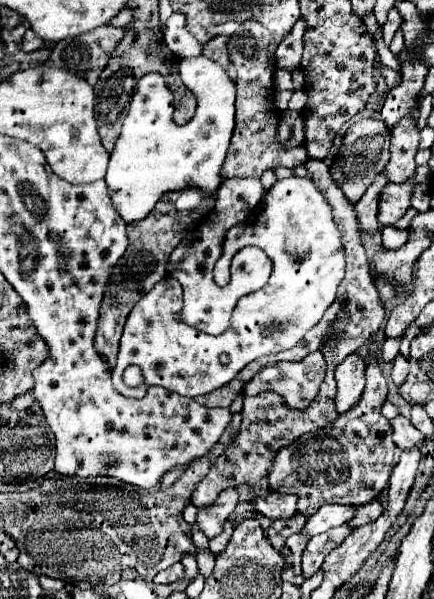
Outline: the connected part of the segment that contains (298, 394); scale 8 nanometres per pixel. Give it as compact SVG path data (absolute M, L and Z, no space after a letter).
M319 351L309 353L303 361L297 361L297 363L289 363L289 361L269 363L251 381L243 383L243 395L257 395L257 393L263 393L263 391L275 391L275 393L283 395L285 403L291 409L303 409L319 393L319 383L321 383L323 375L325 375L325 369L327 369L325 359L323 359L323 355Z

